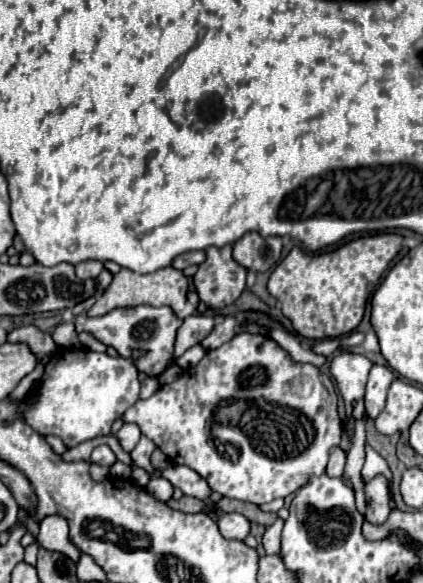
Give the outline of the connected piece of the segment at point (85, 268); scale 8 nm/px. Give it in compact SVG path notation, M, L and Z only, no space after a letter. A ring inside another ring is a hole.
M89 259L89 261L79 263L79 265L75 267L75 271L77 271L77 277L81 277L81 279L85 279L85 277L95 277L95 275L99 275L99 273L103 271L103 263L99 263L99 261L95 261L95 259Z

